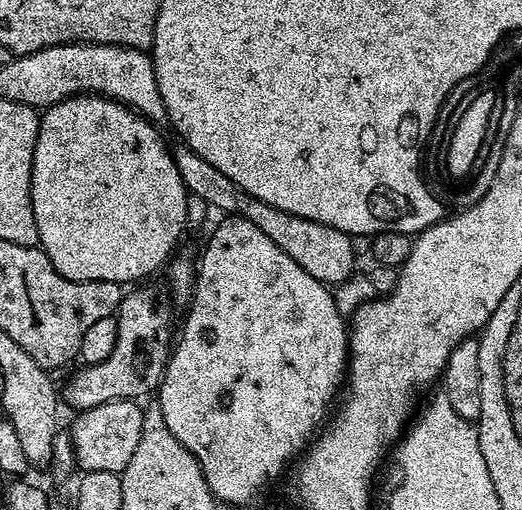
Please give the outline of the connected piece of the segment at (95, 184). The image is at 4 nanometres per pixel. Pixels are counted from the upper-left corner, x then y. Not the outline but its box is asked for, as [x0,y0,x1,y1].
[31,94,188,286]

